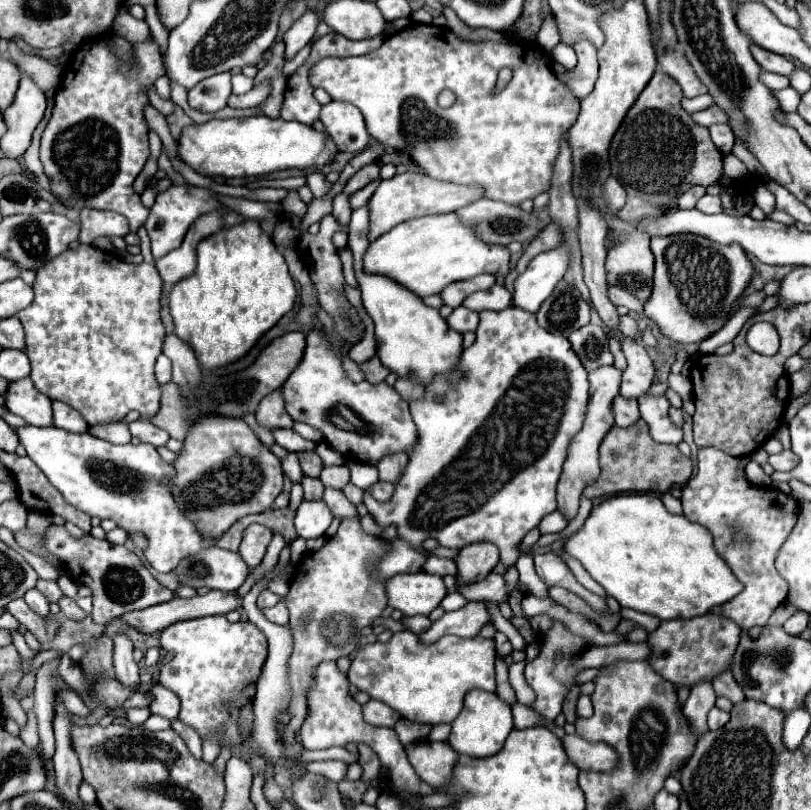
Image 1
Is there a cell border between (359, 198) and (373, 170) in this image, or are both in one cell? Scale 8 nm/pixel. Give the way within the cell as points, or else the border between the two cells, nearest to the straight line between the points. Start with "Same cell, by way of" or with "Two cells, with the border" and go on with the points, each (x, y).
Two cells, with the border (349, 196), (352, 196), (356, 191), (366, 187), (368, 183), (379, 178)

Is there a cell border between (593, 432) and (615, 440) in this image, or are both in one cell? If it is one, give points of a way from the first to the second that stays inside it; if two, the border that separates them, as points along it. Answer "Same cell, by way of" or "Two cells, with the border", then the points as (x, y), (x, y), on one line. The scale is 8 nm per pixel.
Two cells, with the border (583, 494), (584, 489), (595, 483), (600, 476), (599, 448), (604, 442), (606, 435), (615, 426)

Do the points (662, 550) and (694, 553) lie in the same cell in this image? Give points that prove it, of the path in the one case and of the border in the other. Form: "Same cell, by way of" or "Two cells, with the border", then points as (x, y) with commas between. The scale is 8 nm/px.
Same cell, by way of (679, 559)

